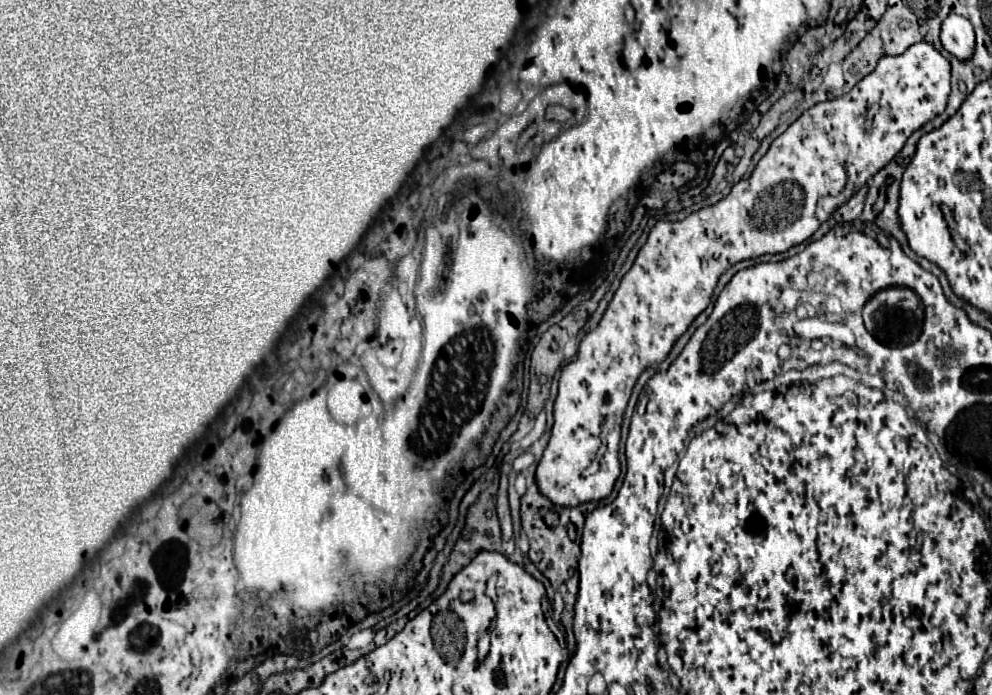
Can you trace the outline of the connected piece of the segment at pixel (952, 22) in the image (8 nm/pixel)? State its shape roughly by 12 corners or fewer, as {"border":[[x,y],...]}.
{"border":[[964,16],[942,22],[940,40],[960,60],[974,52],[974,28]]}

